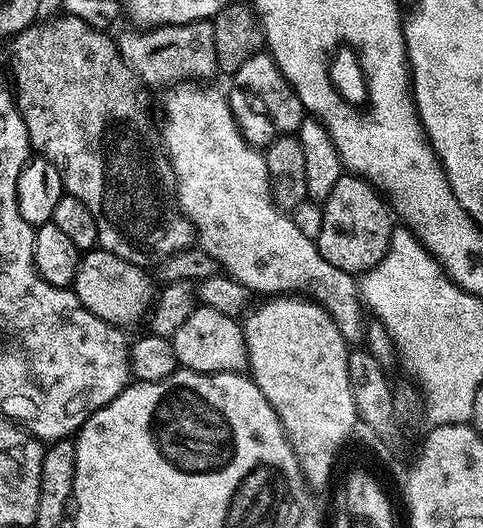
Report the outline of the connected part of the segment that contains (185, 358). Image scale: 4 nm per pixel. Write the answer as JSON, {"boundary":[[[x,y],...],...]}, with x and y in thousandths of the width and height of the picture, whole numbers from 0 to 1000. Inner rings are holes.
{"boundary":[[[408,580],[352,640],[366,691],[391,705],[493,705],[513,697],[513,657],[499,608],[453,587]]]}

